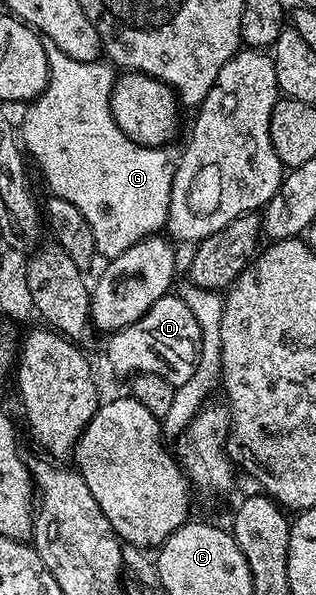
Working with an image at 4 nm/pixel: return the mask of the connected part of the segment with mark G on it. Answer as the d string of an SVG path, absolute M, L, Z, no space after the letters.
M43 38L42 43L44 44L44 56L48 56L50 75L46 81L46 90L25 107L26 115L22 118L22 130L20 126L20 142L24 147L25 153L29 157L31 154L38 161L38 166L42 169L42 174L46 177L47 184L50 185L49 193L68 200L69 203L74 204L80 210L81 215L84 216L85 220L88 220L88 224L91 225L92 232L95 234L97 253L103 259L109 260L120 256L120 252L128 252L128 248L132 248L132 244L144 240L165 227L166 217L168 216L168 204L172 196L172 180L174 179L176 158L175 155L169 154L169 149L160 146L141 146L139 142L133 142L116 124L116 120L112 116L112 108L110 107L110 93L114 87L116 74L105 61L82 62L80 59L73 58L62 52L50 38Z

